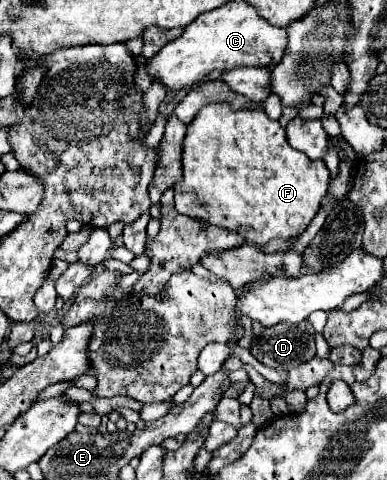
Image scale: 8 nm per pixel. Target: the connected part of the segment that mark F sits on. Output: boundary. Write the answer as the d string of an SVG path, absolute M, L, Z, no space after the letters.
M229 104L203 106L187 126L183 140L183 178L173 186L175 208L199 222L209 222L241 234L247 242L259 246L271 238L293 238L305 232L319 210L321 198L329 186L329 170L321 160L309 160L293 150L285 138L285 128L269 120L263 108L231 110Z

